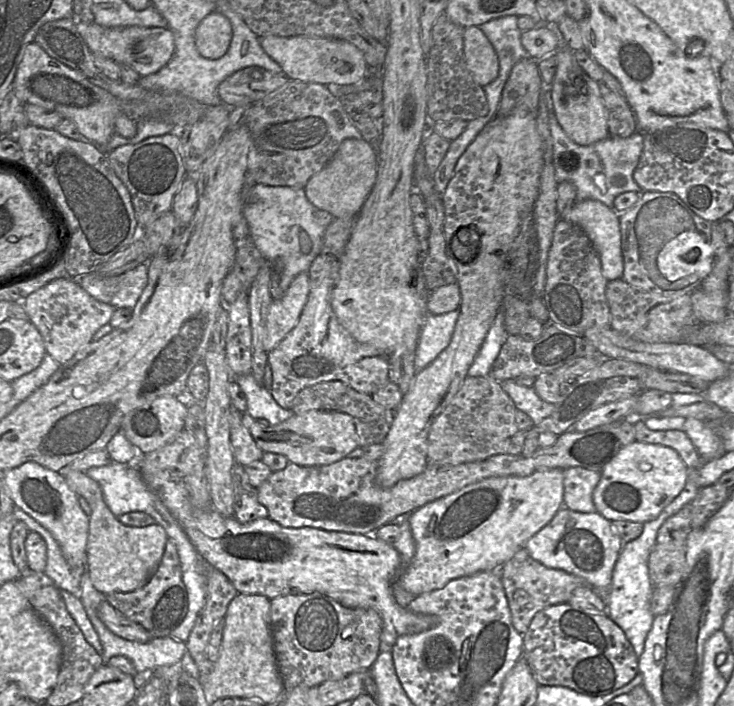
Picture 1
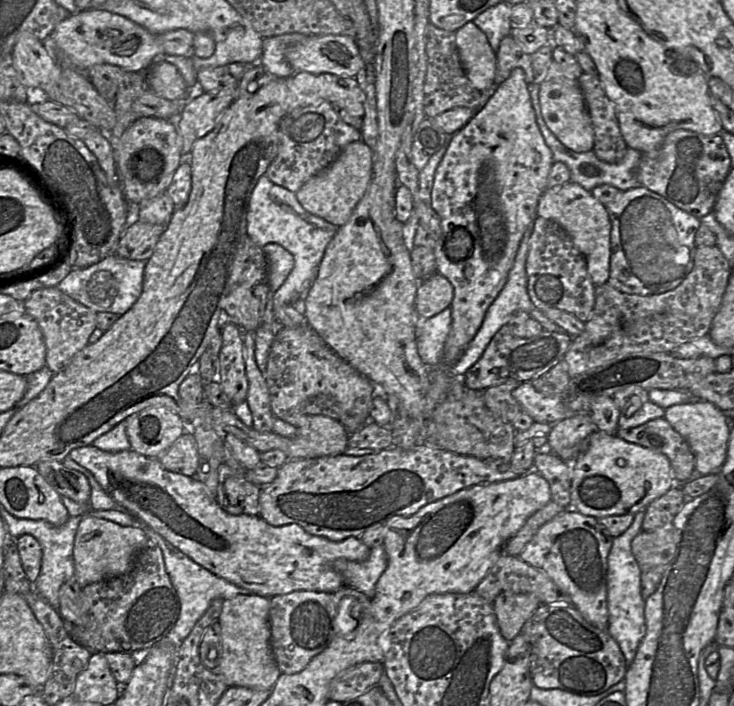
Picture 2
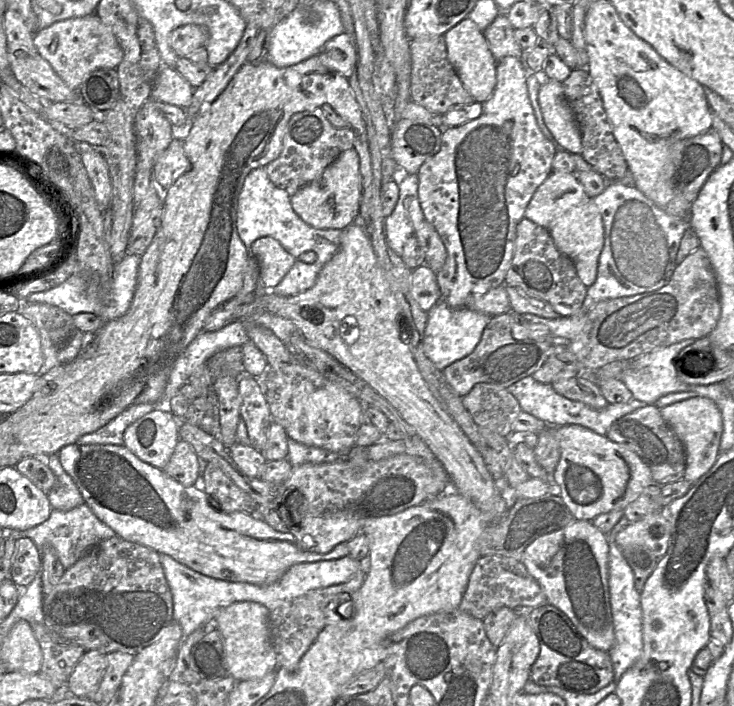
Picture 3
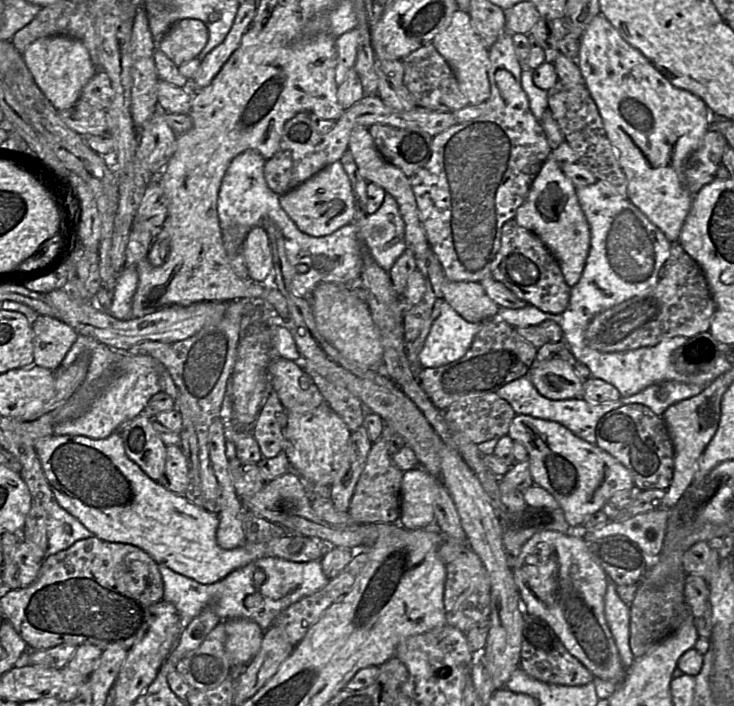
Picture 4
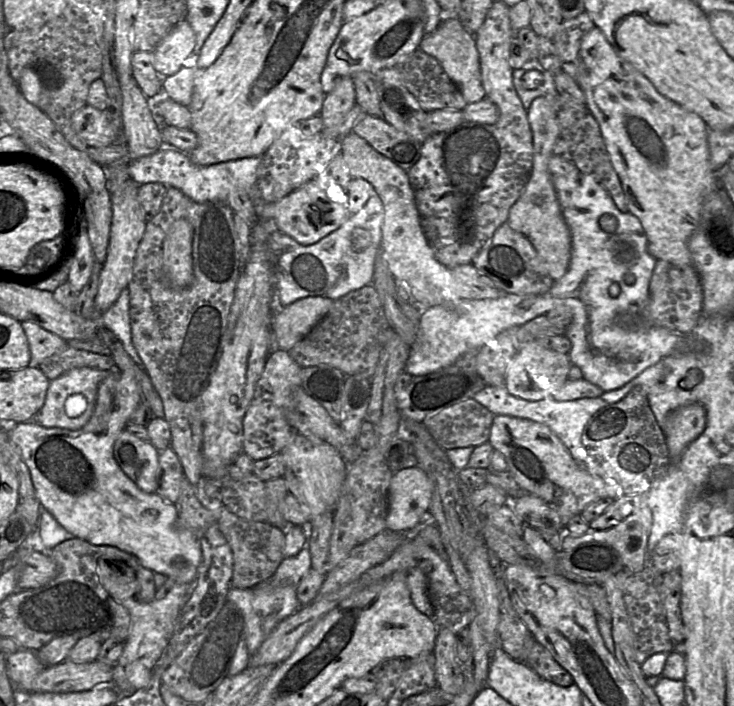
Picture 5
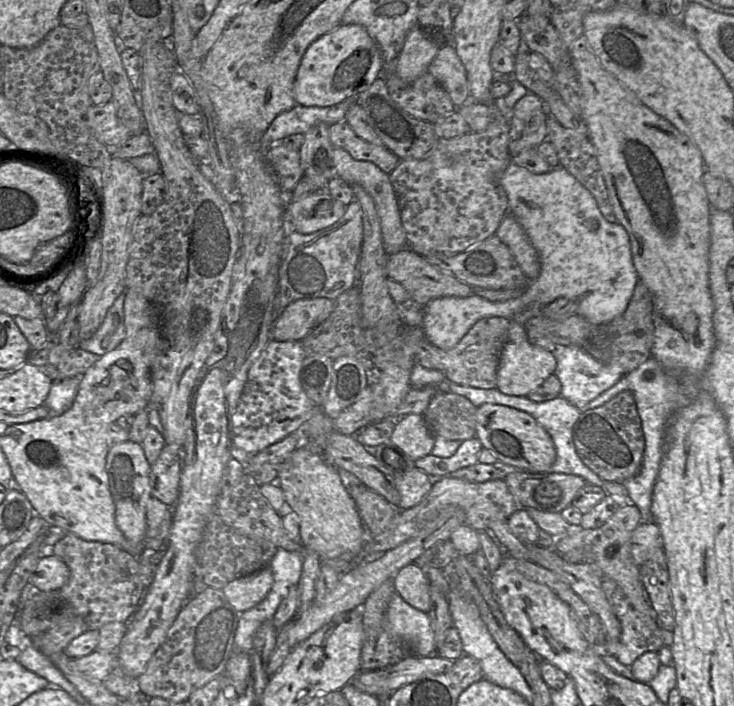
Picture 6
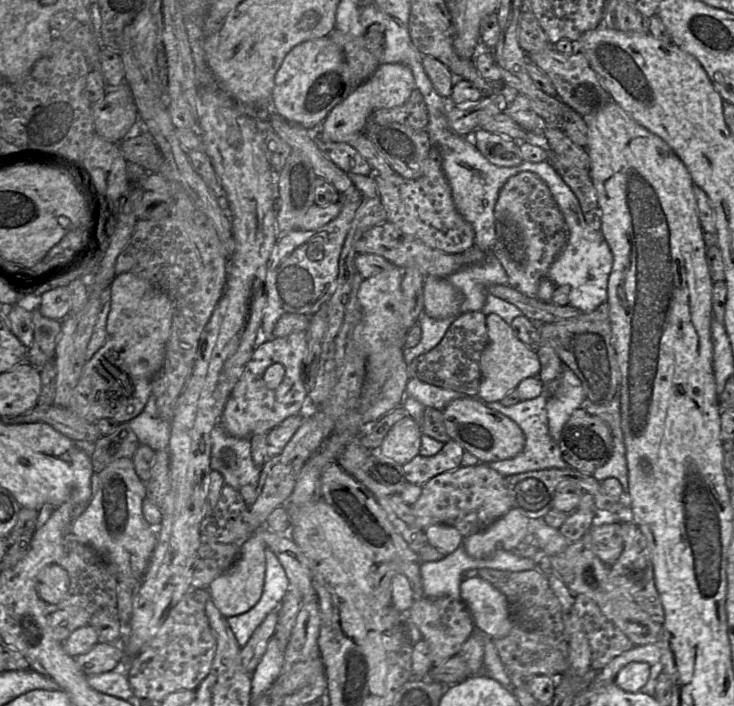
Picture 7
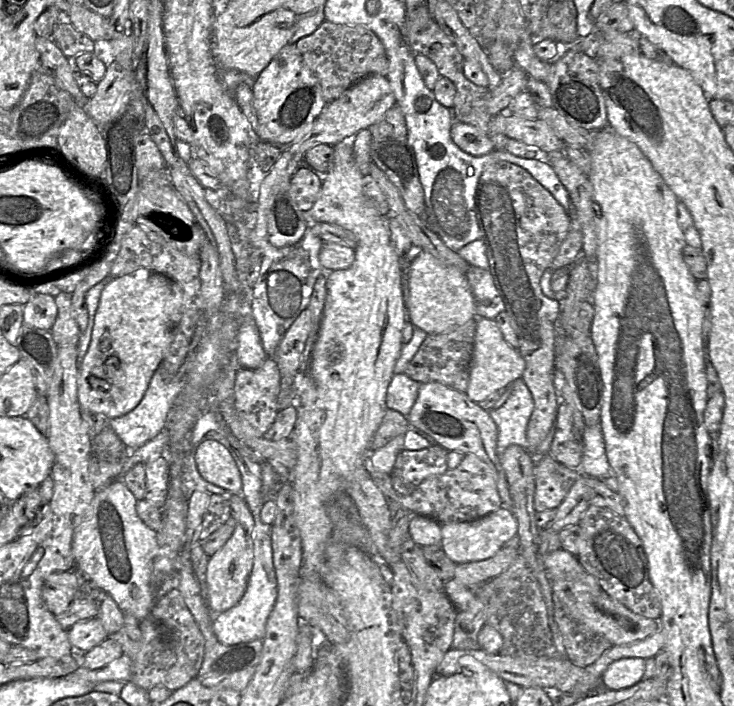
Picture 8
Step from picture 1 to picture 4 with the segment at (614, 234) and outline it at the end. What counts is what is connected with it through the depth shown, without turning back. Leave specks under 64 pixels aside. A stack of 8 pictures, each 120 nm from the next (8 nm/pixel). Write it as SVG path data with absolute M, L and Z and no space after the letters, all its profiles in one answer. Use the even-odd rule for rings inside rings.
M551 152L514 217L520 226L536 234L556 257L565 282L570 287L581 278L590 249L590 227L579 204L576 190Z

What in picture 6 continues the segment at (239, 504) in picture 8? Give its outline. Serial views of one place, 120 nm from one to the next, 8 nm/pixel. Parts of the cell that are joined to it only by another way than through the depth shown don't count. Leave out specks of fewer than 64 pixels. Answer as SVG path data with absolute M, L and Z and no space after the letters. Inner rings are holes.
M270 566L238 578L228 583L223 593L230 605L239 613L244 613L258 605L269 593L273 585Z

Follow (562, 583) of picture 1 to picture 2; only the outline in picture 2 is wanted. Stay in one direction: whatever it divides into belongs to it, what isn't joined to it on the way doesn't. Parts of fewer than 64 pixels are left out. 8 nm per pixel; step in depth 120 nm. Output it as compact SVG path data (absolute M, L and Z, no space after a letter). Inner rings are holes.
M502 592L493 602L493 609L502 636L511 641L522 632L523 625L542 605L533 594Z

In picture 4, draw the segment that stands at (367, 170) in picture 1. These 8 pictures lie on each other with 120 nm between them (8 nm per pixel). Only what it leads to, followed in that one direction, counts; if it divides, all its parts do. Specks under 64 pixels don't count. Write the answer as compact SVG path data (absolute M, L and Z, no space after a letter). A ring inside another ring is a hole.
M340 160L280 196L280 205L301 232L313 237L330 235L341 227L353 223L356 216L352 185Z

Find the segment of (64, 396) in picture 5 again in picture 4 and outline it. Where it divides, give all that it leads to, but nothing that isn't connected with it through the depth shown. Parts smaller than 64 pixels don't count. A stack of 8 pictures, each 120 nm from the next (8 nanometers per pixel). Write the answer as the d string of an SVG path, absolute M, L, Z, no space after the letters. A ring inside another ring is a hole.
M78 335L59 369L54 372L55 379L83 354L88 354L90 357L85 382L96 382L104 374L110 373L111 366L117 366L119 374L82 416L56 424L53 431L55 435L79 435L92 439L105 439L122 425L140 416L152 396L162 392L160 380L162 373L167 370L159 360L152 356L124 354L122 351L111 349L91 337Z

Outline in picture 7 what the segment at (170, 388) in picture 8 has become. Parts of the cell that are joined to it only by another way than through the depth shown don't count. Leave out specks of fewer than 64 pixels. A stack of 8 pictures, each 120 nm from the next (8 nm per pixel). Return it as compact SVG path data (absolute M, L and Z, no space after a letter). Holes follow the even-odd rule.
M153 394L150 395L143 411L128 424L140 444L148 445L155 451L167 449L171 436L171 423L160 417Z

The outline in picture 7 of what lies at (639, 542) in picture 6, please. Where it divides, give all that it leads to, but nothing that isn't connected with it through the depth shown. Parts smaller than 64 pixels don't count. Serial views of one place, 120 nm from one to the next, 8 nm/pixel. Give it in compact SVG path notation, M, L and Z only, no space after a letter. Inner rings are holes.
M596 523L583 536L586 544L590 543L592 552L606 564L615 562L623 551L623 538L619 523Z

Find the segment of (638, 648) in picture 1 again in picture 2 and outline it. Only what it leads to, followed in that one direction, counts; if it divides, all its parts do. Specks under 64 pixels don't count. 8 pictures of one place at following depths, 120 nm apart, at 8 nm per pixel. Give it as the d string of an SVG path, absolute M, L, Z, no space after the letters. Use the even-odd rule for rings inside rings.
M638 512L631 526L621 535L613 538L608 556L607 602L608 632L618 643L628 664L633 662L637 649L646 633L645 599L641 592L641 567L631 549L633 538L642 531L644 512Z

